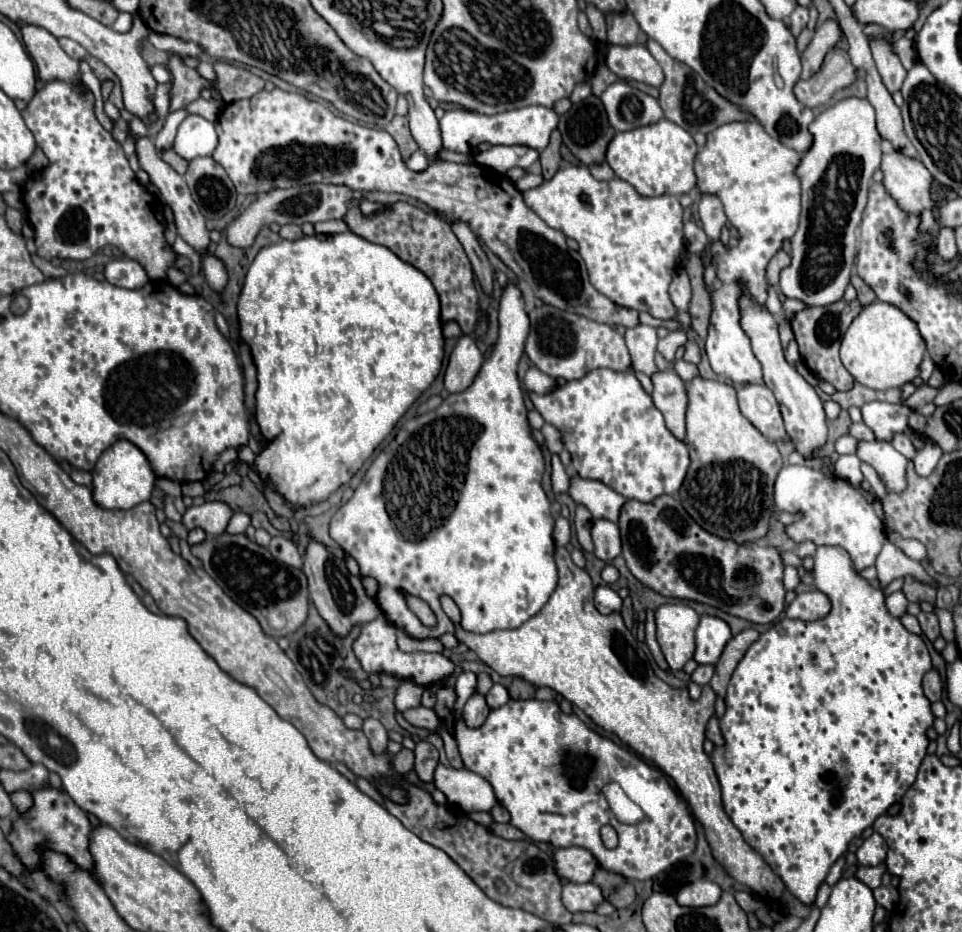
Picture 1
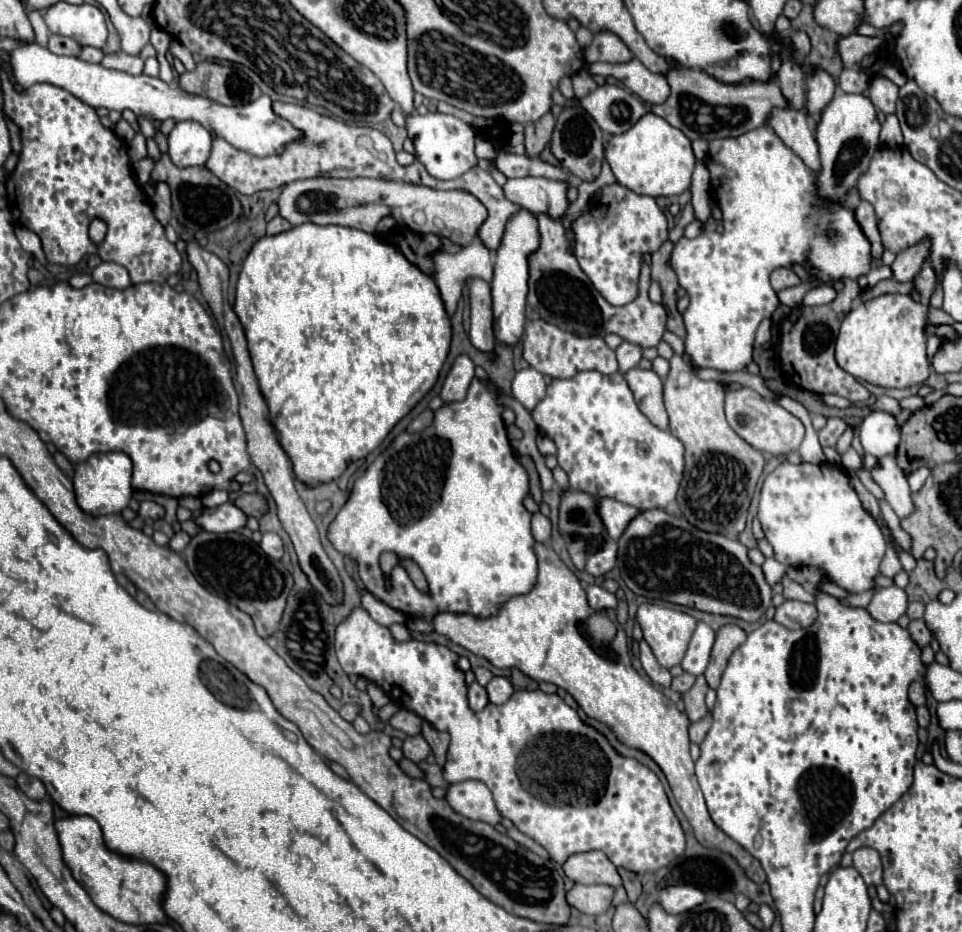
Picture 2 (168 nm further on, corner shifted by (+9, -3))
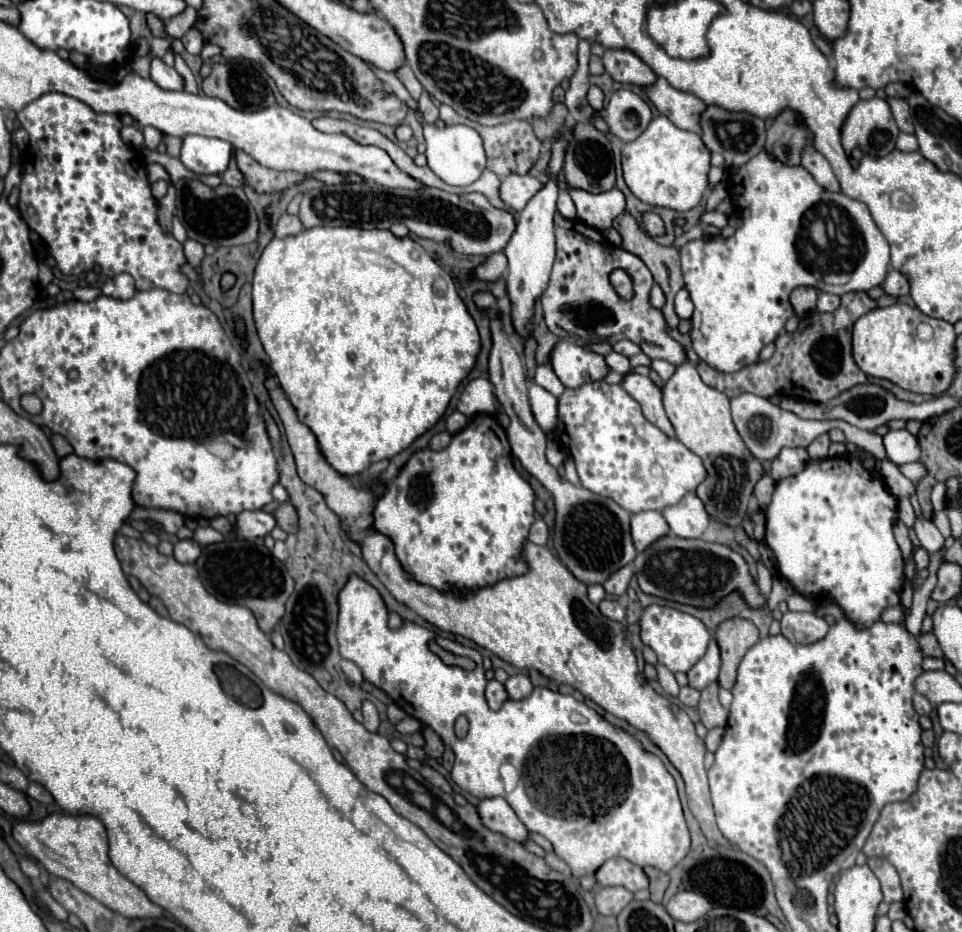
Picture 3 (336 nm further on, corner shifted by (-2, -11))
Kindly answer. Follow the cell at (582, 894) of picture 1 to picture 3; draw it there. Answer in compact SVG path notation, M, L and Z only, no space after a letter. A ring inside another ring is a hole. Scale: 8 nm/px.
M600 887L596 889L596 909L600 915L618 915L632 901L632 893L624 887Z

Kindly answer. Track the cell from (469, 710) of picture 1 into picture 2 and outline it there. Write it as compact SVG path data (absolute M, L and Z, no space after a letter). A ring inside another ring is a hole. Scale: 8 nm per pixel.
M473 681L469 685L469 705L471 705L471 709L473 711L481 711L487 703L489 703L489 699L487 699L485 687L481 687L477 681Z

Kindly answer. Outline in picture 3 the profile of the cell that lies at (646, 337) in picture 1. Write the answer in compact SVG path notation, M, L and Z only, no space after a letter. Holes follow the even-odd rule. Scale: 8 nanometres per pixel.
M608 353L606 355L606 365L612 369L612 371L618 371L618 373L628 373L630 371L630 361L628 357L620 355L620 353Z

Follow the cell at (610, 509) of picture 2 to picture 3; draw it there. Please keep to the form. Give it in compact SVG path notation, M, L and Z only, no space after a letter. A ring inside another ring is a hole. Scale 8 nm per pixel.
M640 511L632 515L632 527L630 527L630 535L634 541L636 551L644 551L650 543L654 543L656 539L668 535L668 523L664 521L664 517L658 511Z

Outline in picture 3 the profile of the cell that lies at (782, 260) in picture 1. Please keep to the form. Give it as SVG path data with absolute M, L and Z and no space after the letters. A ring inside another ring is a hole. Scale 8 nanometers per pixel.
M796 287L790 295L790 303L796 315L806 315L816 309L816 289L814 287Z

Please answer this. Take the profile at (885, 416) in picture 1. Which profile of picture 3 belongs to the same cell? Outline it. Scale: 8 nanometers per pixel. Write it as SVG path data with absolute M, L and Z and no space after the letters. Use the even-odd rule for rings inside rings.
M890 429L884 437L882 437L884 449L886 449L886 457L888 461L892 461L894 465L904 465L904 463L912 463L920 457L920 447L918 441L912 433L908 433L906 429Z

